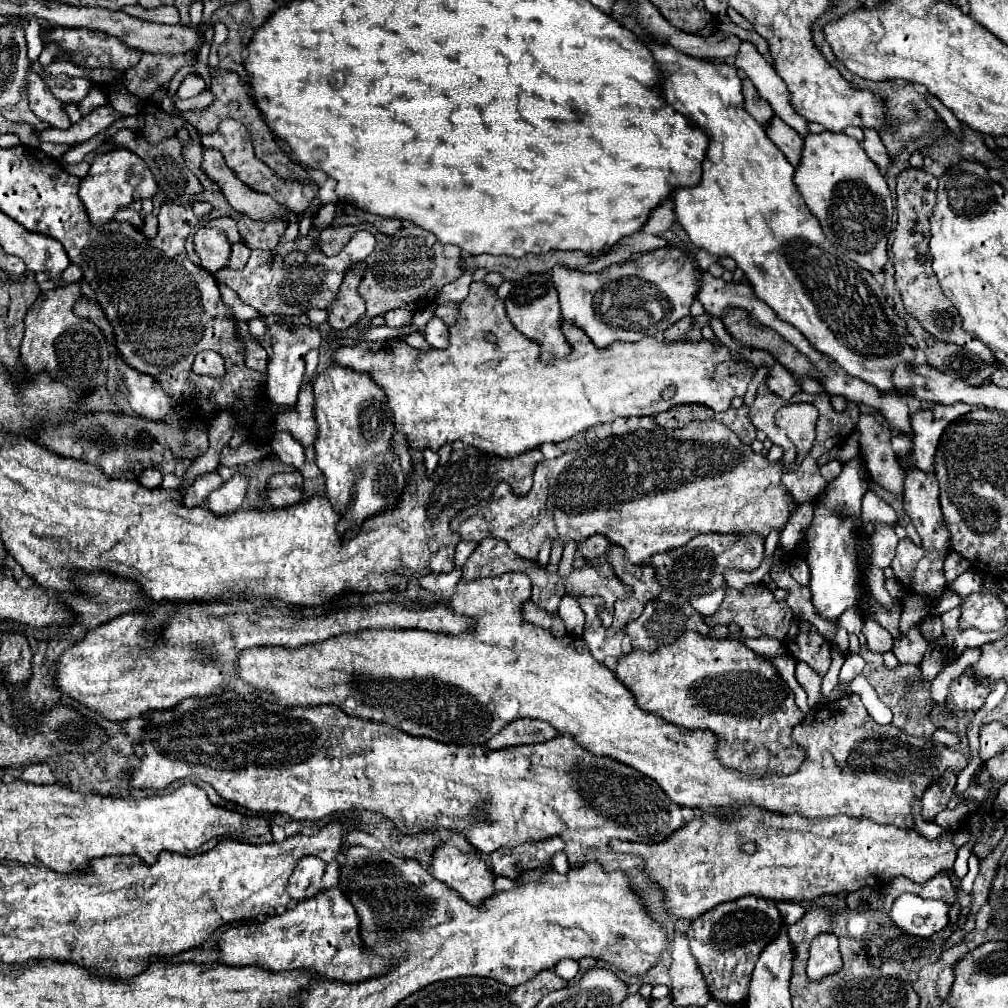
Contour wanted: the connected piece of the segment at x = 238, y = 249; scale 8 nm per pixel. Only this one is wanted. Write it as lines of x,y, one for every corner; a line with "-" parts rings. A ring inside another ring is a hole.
243,241
233,243
231,249
233,249
233,253
231,253
231,259
229,259
229,267
231,269
243,269
247,265
247,259
249,259
251,251
245,247

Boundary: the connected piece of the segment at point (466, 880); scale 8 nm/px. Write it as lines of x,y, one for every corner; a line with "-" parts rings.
451,831
449,841
435,847
431,873
439,881
443,881
447,887
455,889
471,905
477,905
485,897
495,893
493,891
493,873
491,873
491,869
485,865
485,861
481,857
477,857
477,849
467,841
467,835
461,833
461,831

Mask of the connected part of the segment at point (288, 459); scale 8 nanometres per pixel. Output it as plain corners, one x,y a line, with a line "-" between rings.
275,433
271,437
271,447
285,465
293,469
301,469
305,465
305,449
289,433

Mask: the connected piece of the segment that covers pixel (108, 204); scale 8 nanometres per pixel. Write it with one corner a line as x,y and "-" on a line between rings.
113,149
103,155
97,155
93,165
89,167
89,173
81,179
81,189
79,189
79,197
93,225
109,223
121,207
127,207
135,199
135,195
139,195
139,199
153,199
155,193
157,185
153,173
147,169
141,157
137,157
127,149

